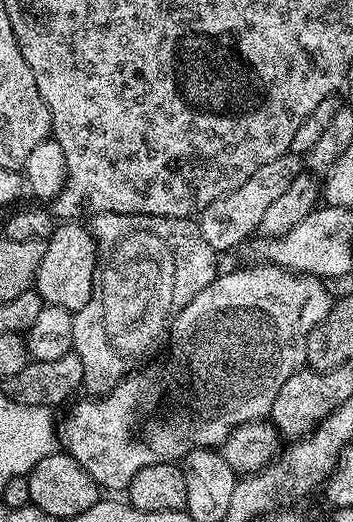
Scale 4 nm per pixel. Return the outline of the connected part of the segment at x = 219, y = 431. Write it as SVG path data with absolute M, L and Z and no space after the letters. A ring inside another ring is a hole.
M267 265L269 267L243 267L240 271L227 271L216 274L215 279L197 297L189 301L187 307L180 307L175 322L171 325L169 340L171 348L167 351L167 360L163 367L155 368L148 366L146 369L136 370L126 377L120 378L119 384L112 391L102 397L87 397L84 403L79 403L67 415L67 420L61 423L61 443L66 454L72 455L80 465L93 477L93 481L99 483L100 488L109 490L111 493L126 492L127 487L133 481L133 477L145 465L157 465L158 463L173 463L182 461L190 451L197 447L216 448L221 445L242 423L254 423L270 416L271 406L277 397L277 392L293 373L304 370L307 361L307 338L309 333L329 313L333 302L333 295L327 292L328 284L318 275L306 275L304 273L292 273L285 267Z

